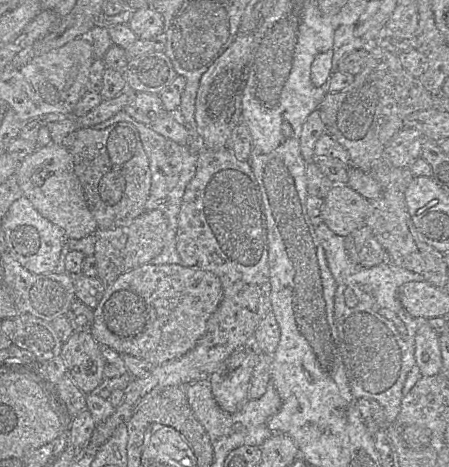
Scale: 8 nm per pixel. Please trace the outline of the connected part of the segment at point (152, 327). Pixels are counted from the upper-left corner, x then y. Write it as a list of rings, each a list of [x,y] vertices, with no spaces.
[[[181,264],[142,265],[121,274],[106,286],[104,295],[94,309],[90,334],[100,344],[119,354],[129,354],[157,366],[178,358],[191,350],[204,335],[207,323],[222,300],[220,279],[212,272]]]

